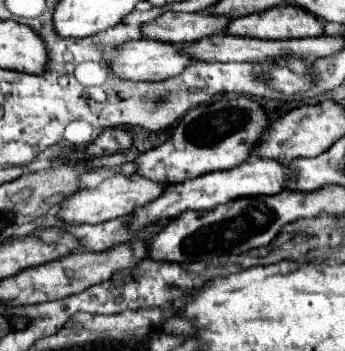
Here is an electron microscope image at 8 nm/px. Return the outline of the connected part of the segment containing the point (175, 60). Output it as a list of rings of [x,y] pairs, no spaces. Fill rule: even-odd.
[[[138,39],[124,43],[122,47],[116,49],[116,53],[110,59],[110,69],[122,77],[122,79],[132,79],[132,81],[164,81],[170,77],[180,75],[194,59],[182,53],[182,45],[178,43],[162,43],[156,39]]]

